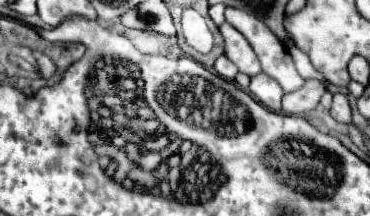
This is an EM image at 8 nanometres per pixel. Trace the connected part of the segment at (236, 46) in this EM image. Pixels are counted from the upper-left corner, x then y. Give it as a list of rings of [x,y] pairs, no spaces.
[[[224,22],[222,26],[218,26],[222,38],[224,38],[224,48],[226,48],[226,56],[238,66],[240,72],[248,74],[248,76],[256,76],[260,70],[260,62],[252,50],[252,46],[248,44],[248,40],[228,22]]]

